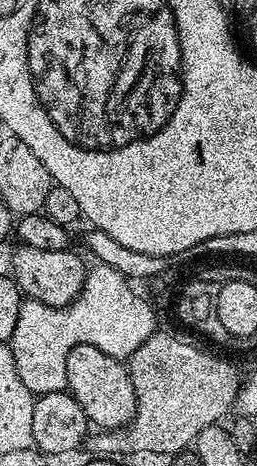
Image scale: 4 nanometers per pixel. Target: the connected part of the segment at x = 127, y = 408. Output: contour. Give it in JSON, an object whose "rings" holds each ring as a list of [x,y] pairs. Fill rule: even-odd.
{"rings":[[[74,346],[66,358],[67,392],[79,403],[89,422],[97,430],[111,431],[123,429],[132,422],[136,410],[134,383],[128,374],[128,366],[123,360],[112,358],[97,347]]]}

